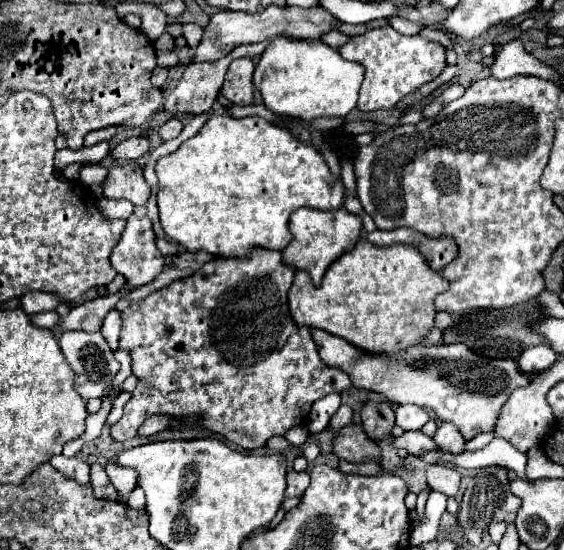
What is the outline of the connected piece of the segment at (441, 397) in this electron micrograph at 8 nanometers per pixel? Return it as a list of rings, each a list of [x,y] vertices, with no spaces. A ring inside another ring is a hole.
[[[310,327],[310,333],[322,361],[342,369],[354,387],[376,391],[396,405],[414,403],[424,409],[434,409],[440,421],[454,421],[466,441],[480,431],[492,431],[508,395],[530,383],[526,373],[518,371],[516,361],[480,357],[464,343],[438,347],[416,345],[398,355],[372,355],[328,331]]]

